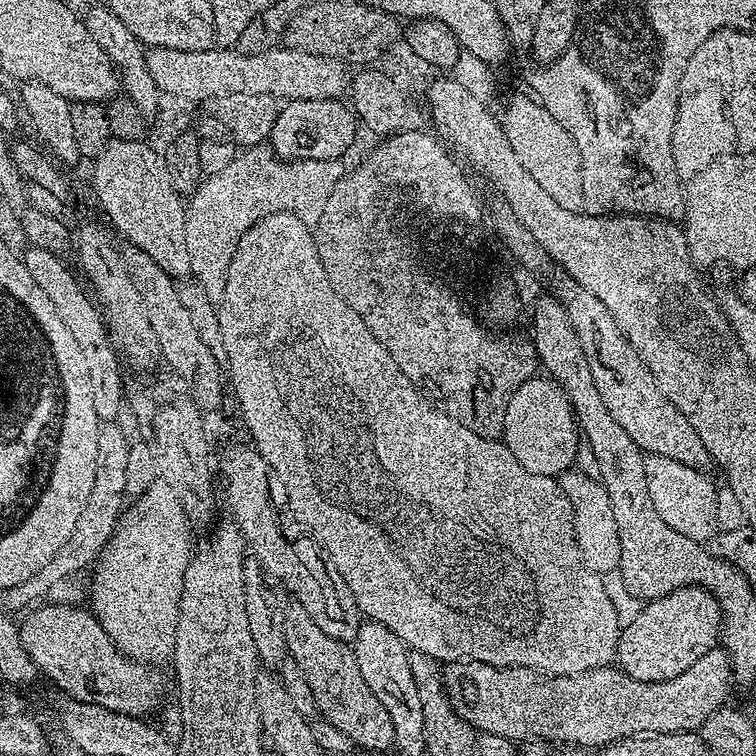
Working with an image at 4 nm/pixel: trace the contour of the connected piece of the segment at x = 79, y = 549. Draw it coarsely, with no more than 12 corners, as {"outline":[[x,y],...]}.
{"outline":[[116,422],[98,434],[90,498],[74,534],[38,574],[2,593],[27,609],[89,567],[126,508],[128,440]]}

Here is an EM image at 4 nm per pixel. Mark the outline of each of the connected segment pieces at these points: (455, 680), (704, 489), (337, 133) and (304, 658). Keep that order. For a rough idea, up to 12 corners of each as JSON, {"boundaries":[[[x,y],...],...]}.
{"boundaries":[[[723,647],[666,682],[458,660],[486,736],[603,750],[696,732],[734,688]],[[645,455],[650,498],[686,538],[716,535],[707,471]],[[343,99],[289,100],[281,160],[340,160],[358,121]],[[286,614],[284,647],[317,713],[357,749],[391,749],[394,722],[353,645]]]}

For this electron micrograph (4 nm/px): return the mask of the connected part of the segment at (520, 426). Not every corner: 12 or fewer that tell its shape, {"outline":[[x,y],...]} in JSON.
{"outline":[[544,374],[510,398],[502,437],[530,474],[560,477],[582,435]]}

